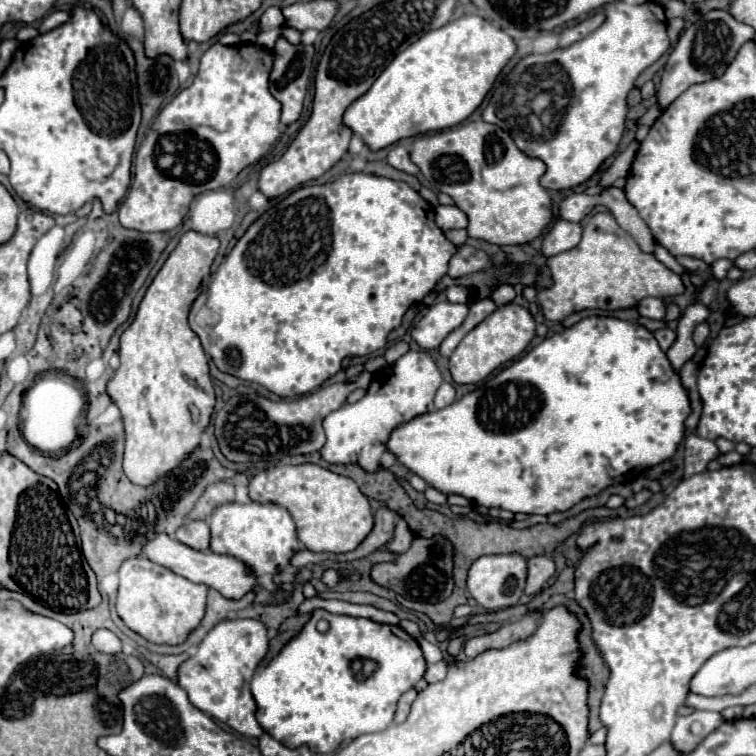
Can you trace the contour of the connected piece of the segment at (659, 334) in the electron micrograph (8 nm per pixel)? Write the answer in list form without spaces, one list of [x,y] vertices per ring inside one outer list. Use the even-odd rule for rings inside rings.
[[[667,327],[655,331],[653,335],[655,335],[655,339],[657,339],[657,343],[659,343],[659,347],[661,347],[663,351],[667,351],[667,349],[671,347],[671,343],[675,341],[675,331],[671,331],[671,329],[667,329]]]

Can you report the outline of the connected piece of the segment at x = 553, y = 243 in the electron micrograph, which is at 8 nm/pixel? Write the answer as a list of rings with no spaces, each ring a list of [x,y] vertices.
[[[557,219],[551,225],[549,233],[545,235],[541,251],[547,257],[549,255],[557,255],[557,253],[573,249],[579,241],[581,241],[581,225],[565,221],[565,219]]]

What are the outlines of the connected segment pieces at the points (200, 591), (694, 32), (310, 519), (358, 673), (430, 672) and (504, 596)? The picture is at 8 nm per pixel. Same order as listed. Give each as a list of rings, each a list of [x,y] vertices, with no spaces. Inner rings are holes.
[[[131,557],[123,561],[119,569],[119,595],[117,595],[117,613],[129,629],[139,633],[151,643],[169,643],[177,645],[187,639],[203,615],[205,615],[205,597],[207,585],[193,583],[167,567],[161,567],[147,557]]]
[[[709,11],[699,21],[695,21],[685,33],[679,37],[677,45],[673,47],[667,67],[661,77],[661,85],[657,91],[657,103],[661,109],[667,109],[683,91],[691,85],[711,81],[721,77],[729,63],[735,59],[739,47],[755,37],[755,29],[737,21],[729,11]]]
[[[283,465],[261,471],[249,481],[249,497],[259,503],[277,503],[285,507],[297,525],[299,541],[309,551],[353,551],[373,529],[369,499],[359,491],[355,481],[319,465]]]
[[[315,609],[303,629],[275,655],[263,669],[257,669],[251,679],[250,690],[257,703],[257,721],[273,739],[289,749],[301,745],[311,753],[333,753],[341,743],[351,741],[363,733],[385,731],[393,723],[399,697],[415,687],[425,673],[425,659],[419,643],[399,625],[375,623],[363,617],[333,615],[325,609]],[[319,619],[327,619],[331,629],[319,633],[315,629]]]
[[[439,661],[439,663],[433,663],[433,665],[427,665],[425,681],[427,681],[427,683],[437,683],[437,681],[445,679],[445,673],[447,673],[447,663],[445,663],[445,661]]]
[[[509,553],[509,555],[483,555],[473,565],[469,567],[469,577],[467,577],[467,589],[471,597],[485,609],[497,611],[503,607],[511,607],[519,603],[519,597],[523,595],[527,579],[527,559],[519,553]]]

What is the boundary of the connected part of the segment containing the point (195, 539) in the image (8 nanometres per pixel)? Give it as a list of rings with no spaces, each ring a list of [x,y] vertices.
[[[189,521],[183,527],[179,527],[175,531],[175,539],[179,539],[181,543],[199,549],[199,551],[209,551],[209,527],[205,521]]]

